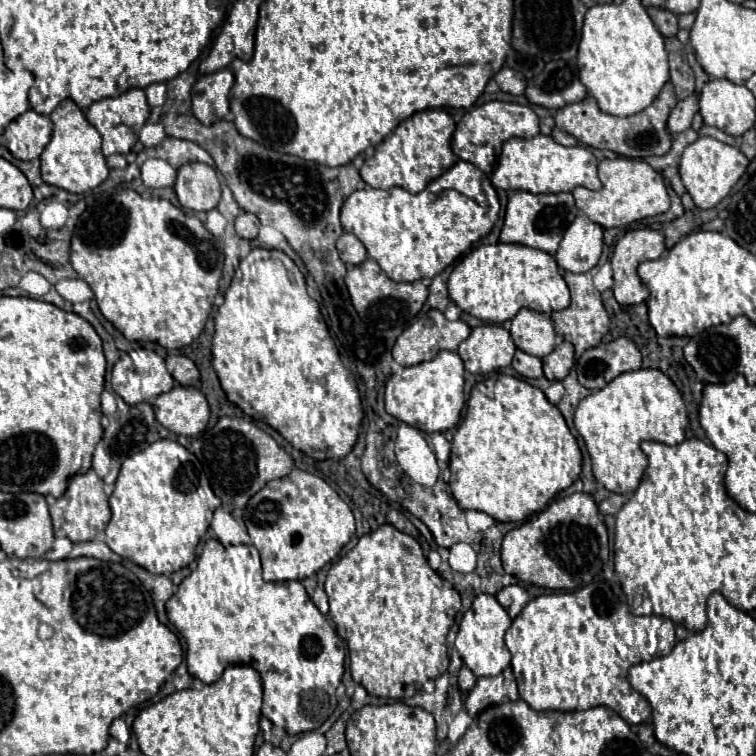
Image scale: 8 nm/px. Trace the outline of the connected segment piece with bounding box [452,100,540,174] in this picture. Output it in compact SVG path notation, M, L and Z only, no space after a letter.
M486 102L482 106L472 108L464 114L464 118L458 122L456 132L452 136L452 152L466 162L472 162L476 168L480 168L485 174L494 170L494 164L500 156L502 144L510 138L534 138L540 132L538 128L538 116L532 108L516 104L516 102Z

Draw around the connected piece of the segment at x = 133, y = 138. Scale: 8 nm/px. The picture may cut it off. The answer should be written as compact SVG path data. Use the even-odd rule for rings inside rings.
M133 88L116 98L104 98L94 102L88 112L86 118L92 126L96 126L96 130L102 136L102 152L104 156L110 154L128 154L134 144L138 142L138 133L142 126L146 124L150 116L150 106L148 106L146 94L142 88Z

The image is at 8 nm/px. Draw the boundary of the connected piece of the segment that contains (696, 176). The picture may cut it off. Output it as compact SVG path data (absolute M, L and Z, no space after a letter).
M700 136L696 142L686 146L680 160L680 176L698 208L714 208L724 196L728 196L730 188L740 180L748 164L750 160L742 154L740 148L718 142L710 136Z

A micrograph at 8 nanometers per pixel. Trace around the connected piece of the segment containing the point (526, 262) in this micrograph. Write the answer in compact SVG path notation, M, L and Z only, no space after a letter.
M490 244L470 250L448 278L452 302L464 312L494 324L512 320L520 308L554 312L570 306L570 292L552 254L524 244Z

